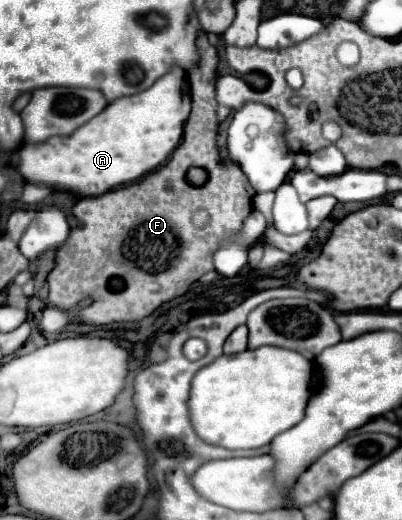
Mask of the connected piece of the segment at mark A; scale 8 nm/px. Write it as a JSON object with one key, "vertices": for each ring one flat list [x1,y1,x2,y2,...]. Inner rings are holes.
{"vertices":[[176,66,170,68,170,72,166,72,162,78,158,78,148,90,134,96,118,98,112,104,108,104,106,110,100,112,100,116,94,116,88,124,72,132,72,136,50,138,48,144,40,144,40,148,36,148,36,145,23,145,19,152,18,171,26,180,54,184,58,190,68,190,80,196,104,194,114,186,142,178,144,174,156,170,162,162,166,162,182,138,182,128,188,114,190,84,186,72,180,66]]}

